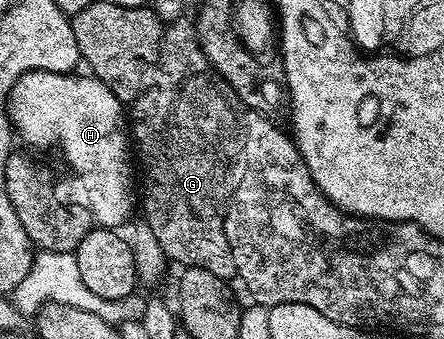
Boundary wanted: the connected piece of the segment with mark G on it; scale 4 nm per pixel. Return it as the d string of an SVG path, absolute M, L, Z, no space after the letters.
M177 17L169 21L164 27L164 38L160 41L160 54L156 57L156 65L151 67L150 73L146 78L146 85L141 89L135 102L130 106L130 142L134 147L134 158L138 163L138 186L142 191L142 218L148 222L150 228L158 238L158 244L161 245L164 257L173 262L181 262L181 267L197 266L206 268L207 271L214 273L225 280L235 279L237 277L236 265L230 244L226 240L224 231L224 219L226 217L226 207L238 184L242 180L246 169L244 163L244 138L240 135L240 110L242 103L239 96L232 91L232 86L225 80L218 71L212 67L206 60L206 56L200 47L200 41L196 35L196 24L191 17Z

